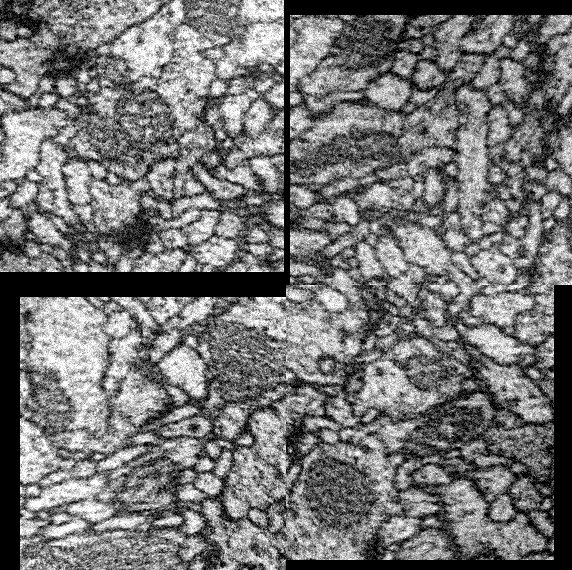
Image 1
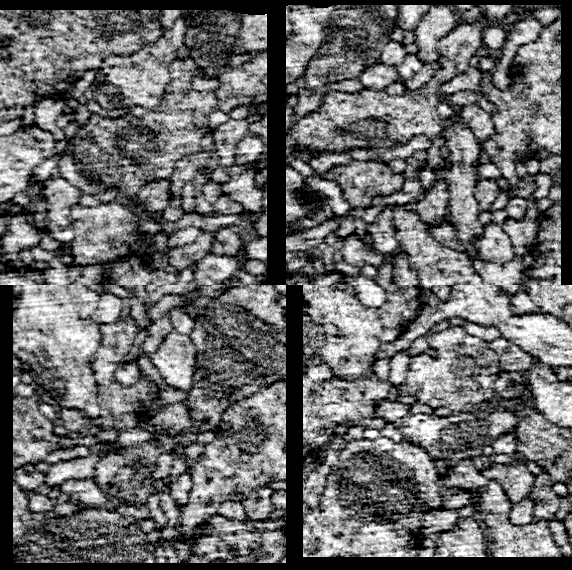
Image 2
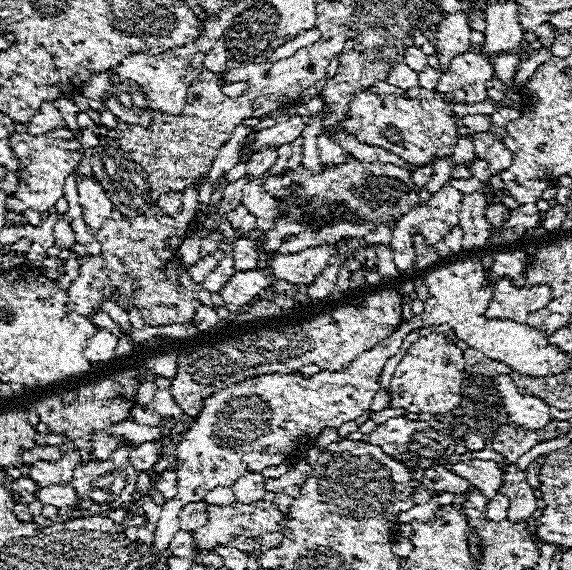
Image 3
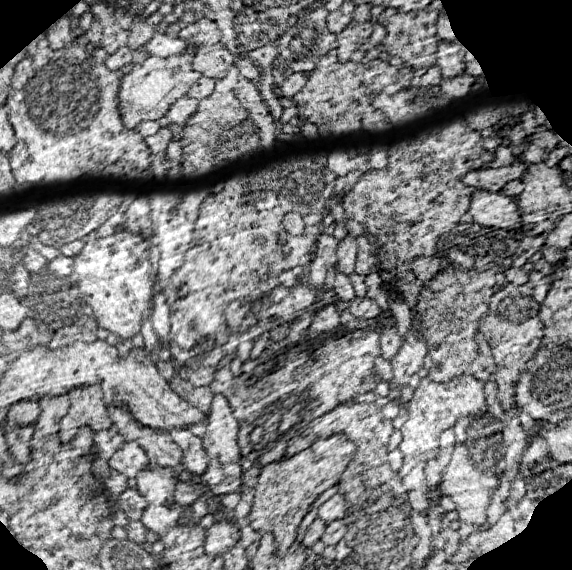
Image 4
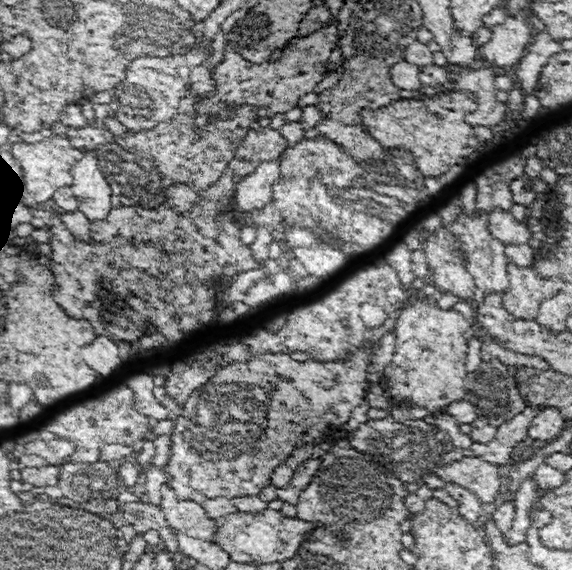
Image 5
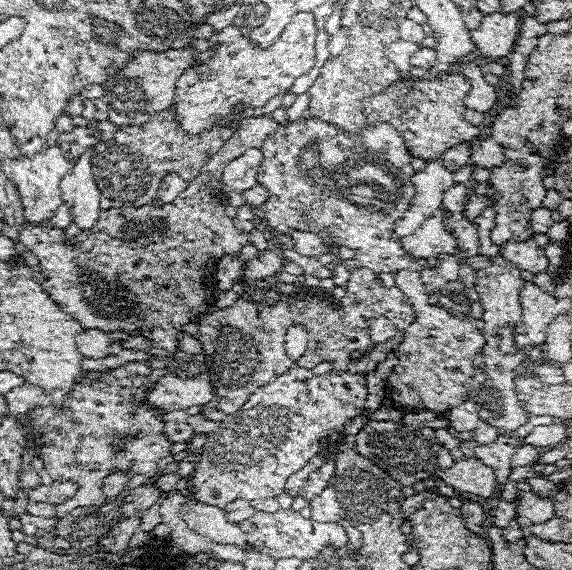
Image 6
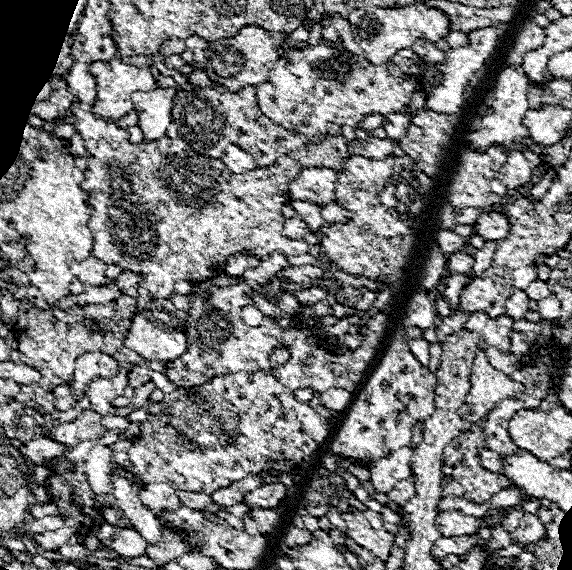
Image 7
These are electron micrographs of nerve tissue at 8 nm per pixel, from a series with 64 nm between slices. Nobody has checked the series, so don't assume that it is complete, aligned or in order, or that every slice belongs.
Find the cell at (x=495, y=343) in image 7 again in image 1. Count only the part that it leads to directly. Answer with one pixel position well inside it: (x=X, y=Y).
(x=491, y=264)

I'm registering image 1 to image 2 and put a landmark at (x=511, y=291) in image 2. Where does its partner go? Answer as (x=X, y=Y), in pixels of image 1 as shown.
(x=466, y=301)

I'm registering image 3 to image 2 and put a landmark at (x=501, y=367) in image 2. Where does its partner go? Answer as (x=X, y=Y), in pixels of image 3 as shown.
(x=468, y=373)

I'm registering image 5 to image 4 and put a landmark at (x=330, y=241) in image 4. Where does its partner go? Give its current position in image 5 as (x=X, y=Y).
(x=241, y=295)

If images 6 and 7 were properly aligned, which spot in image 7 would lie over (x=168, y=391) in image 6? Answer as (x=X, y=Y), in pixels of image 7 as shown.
(x=138, y=333)

